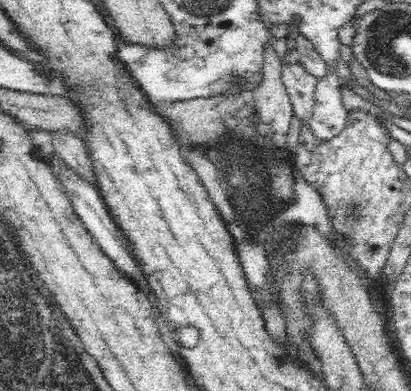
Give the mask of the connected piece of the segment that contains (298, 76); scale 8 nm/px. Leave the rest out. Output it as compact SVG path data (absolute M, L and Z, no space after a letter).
M283 62L281 76L292 100L293 114L300 121L309 120L315 104L316 76L306 72L300 63L285 62Z

